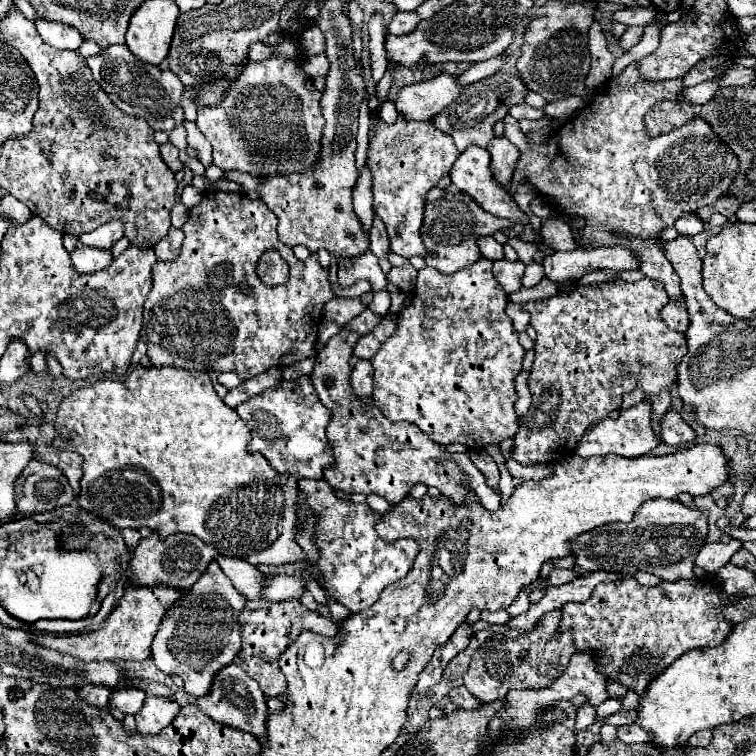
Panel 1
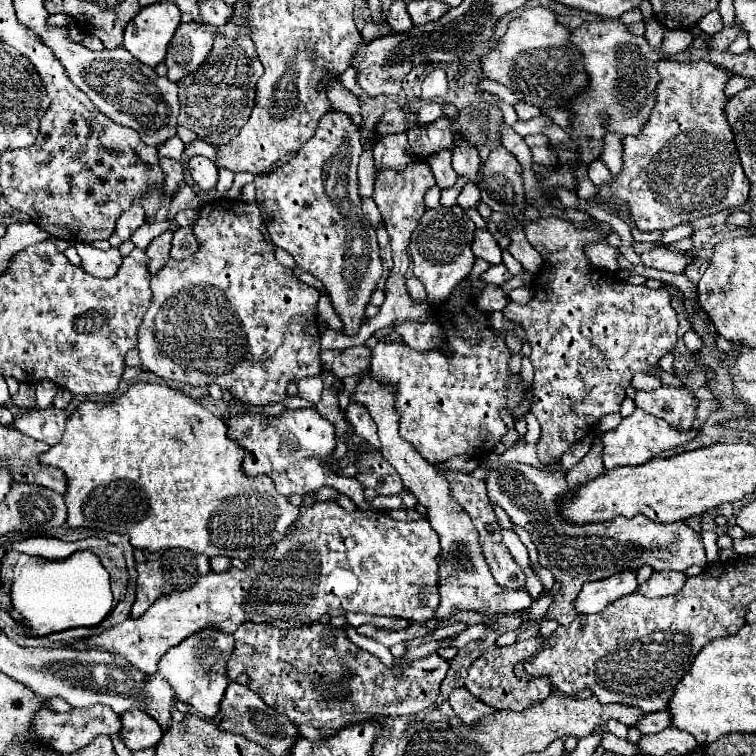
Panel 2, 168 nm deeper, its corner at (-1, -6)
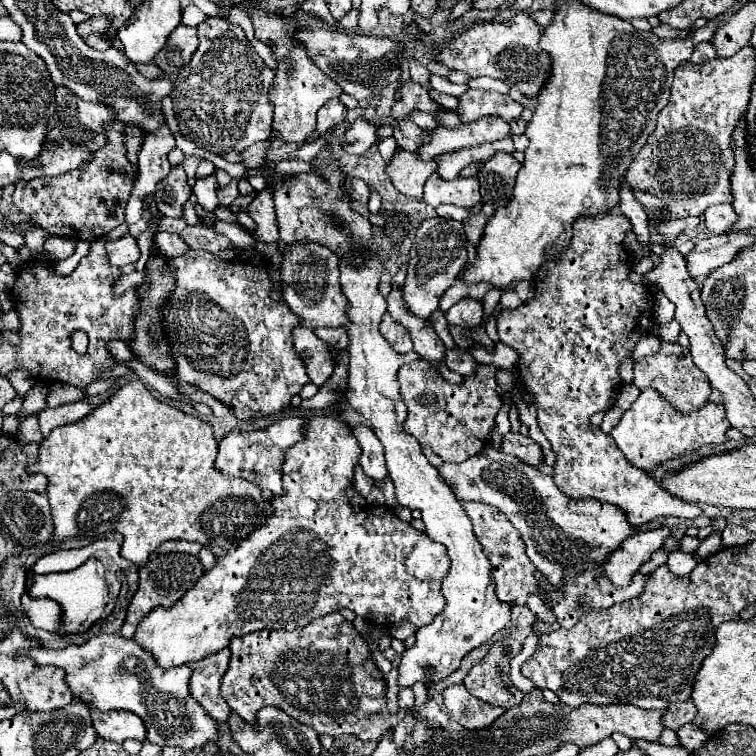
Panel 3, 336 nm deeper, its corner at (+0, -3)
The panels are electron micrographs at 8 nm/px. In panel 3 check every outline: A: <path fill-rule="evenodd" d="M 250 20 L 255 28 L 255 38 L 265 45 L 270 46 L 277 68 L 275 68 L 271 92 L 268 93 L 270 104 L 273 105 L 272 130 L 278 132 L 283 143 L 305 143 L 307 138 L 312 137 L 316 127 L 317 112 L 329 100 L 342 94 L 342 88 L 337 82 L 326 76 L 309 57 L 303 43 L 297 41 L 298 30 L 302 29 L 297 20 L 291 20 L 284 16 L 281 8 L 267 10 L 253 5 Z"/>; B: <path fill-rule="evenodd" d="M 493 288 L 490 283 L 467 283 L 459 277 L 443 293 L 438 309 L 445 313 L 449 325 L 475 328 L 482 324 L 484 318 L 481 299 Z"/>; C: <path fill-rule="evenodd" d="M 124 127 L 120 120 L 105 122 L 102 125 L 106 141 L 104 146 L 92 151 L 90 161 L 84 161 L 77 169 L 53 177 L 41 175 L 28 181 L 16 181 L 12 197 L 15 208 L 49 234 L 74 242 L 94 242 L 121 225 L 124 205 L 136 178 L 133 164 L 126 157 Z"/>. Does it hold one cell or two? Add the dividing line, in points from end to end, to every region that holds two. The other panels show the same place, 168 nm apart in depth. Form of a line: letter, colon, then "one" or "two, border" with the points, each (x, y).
A: one
B: two, border (480, 301), (475, 298), (464, 297), (445, 313)
C: one

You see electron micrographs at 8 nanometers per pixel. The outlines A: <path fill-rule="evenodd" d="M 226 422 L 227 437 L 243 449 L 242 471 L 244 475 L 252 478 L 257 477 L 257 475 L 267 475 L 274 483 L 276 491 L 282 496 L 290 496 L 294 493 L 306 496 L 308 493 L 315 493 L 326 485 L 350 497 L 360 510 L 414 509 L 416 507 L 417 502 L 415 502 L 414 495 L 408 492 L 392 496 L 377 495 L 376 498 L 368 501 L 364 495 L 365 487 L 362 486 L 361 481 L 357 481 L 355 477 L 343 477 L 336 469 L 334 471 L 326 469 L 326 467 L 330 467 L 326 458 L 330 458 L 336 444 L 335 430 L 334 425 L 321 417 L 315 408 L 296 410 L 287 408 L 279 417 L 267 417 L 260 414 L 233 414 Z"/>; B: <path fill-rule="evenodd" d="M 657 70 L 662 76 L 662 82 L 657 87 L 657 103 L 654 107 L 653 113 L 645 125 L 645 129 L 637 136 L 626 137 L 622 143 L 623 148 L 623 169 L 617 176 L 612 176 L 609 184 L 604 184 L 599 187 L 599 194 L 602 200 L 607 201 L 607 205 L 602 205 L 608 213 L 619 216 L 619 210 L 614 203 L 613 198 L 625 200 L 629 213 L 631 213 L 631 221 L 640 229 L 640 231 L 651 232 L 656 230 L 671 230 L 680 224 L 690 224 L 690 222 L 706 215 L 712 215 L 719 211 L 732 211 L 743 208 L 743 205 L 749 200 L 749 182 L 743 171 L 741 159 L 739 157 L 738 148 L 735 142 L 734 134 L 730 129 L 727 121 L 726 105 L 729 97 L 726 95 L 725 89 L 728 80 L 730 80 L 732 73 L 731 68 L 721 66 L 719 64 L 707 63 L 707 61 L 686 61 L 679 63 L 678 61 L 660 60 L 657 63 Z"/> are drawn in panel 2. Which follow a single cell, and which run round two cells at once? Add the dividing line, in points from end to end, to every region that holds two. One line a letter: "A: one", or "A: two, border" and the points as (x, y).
A: one
B: one

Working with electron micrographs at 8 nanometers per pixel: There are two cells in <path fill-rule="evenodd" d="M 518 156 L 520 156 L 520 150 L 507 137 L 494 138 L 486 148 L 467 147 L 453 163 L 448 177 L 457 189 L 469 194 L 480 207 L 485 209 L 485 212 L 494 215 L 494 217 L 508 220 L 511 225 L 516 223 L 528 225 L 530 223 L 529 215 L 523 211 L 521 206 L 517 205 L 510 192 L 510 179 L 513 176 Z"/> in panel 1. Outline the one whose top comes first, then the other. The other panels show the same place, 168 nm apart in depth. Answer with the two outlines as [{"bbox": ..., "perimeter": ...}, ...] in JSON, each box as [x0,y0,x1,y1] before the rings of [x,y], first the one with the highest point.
[{"bbox":[486,136,520,191],"perimeter":[[[505,136],[492,139],[486,149],[491,154],[493,176],[507,191],[510,191],[510,179],[520,156],[520,150]]]},{"bbox":[450,146,530,225],"perimeter":[[[469,146],[463,153],[460,153],[455,163],[452,165],[450,177],[451,182],[456,185],[457,189],[464,191],[470,195],[480,207],[485,209],[485,212],[494,215],[494,217],[508,220],[512,224],[523,223],[528,225],[530,222],[529,215],[523,211],[521,206],[517,205],[515,198],[510,191],[507,191],[501,183],[497,182],[495,176],[493,176],[493,170],[491,169],[491,154],[487,152],[486,148],[478,146]]]}]

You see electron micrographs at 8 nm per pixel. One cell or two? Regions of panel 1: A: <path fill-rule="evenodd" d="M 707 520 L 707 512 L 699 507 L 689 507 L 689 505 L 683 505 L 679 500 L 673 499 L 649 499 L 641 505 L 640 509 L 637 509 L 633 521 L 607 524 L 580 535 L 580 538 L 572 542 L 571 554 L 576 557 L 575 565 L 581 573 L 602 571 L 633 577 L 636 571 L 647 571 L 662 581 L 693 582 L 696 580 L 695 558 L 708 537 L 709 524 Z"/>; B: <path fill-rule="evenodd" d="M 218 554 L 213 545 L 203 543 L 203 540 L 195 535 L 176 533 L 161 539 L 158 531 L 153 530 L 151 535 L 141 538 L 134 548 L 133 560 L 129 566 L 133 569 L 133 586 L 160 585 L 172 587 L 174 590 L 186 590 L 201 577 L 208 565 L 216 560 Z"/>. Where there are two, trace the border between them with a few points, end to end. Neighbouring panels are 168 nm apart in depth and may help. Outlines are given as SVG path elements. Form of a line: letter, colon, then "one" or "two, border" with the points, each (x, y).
A: one
B: one

